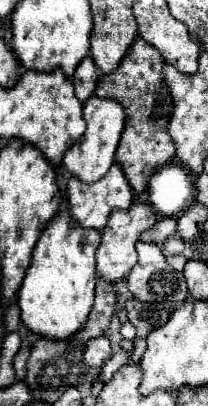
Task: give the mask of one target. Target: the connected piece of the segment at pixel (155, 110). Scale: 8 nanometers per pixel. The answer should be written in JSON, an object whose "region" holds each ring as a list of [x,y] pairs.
{"region":[[[137,37],[127,49],[119,67],[113,73],[103,75],[95,89],[97,97],[117,101],[127,113],[125,129],[115,153],[115,163],[121,167],[127,183],[135,193],[143,193],[147,189],[149,175],[159,167],[171,163],[171,157],[175,155],[175,145],[171,143],[171,137],[167,133],[173,101],[165,83],[161,81],[161,69],[163,59],[159,51],[155,51],[155,47],[151,47],[145,39]]]}

